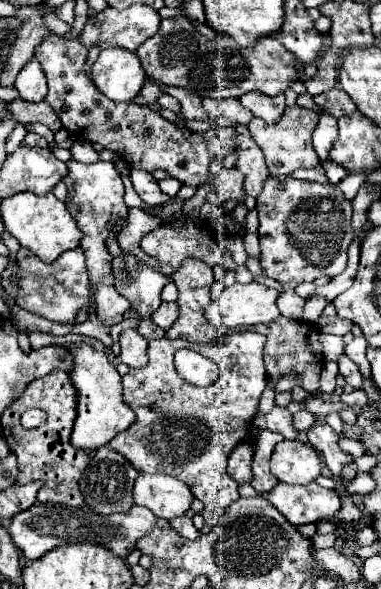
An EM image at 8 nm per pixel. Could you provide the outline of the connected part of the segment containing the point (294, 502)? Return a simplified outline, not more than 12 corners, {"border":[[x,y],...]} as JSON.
{"border":[[315,482],[263,494],[293,526],[333,522],[339,494]]}

